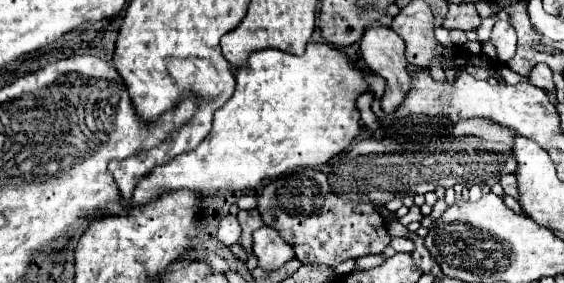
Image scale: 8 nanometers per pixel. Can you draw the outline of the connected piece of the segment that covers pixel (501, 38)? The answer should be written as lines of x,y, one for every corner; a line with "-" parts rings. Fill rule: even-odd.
498,21
492,29
490,43
496,47
496,57
500,63
506,63
516,53
516,31
508,21

